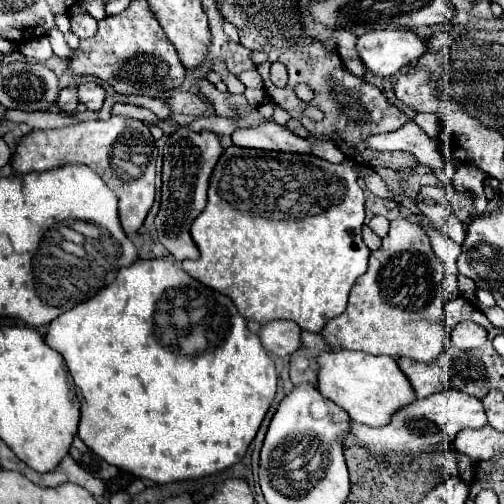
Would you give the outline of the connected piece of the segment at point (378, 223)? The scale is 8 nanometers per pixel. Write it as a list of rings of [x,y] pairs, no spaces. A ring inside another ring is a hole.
[[[374,216],[374,218],[370,220],[368,226],[372,228],[372,232],[376,232],[380,238],[384,238],[384,236],[388,234],[388,226],[390,226],[390,222],[388,222],[384,216]]]

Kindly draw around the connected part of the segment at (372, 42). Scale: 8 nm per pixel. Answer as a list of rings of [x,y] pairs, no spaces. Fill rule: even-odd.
[[[372,30],[358,38],[358,54],[376,76],[392,76],[426,50],[426,42],[412,30]]]

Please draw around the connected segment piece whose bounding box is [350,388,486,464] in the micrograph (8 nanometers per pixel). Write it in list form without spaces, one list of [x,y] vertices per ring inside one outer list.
[[[448,388],[424,400],[414,400],[406,408],[398,410],[392,416],[392,422],[382,428],[368,428],[364,424],[352,422],[350,434],[354,434],[360,440],[360,444],[368,448],[378,460],[384,458],[390,464],[400,464],[404,456],[416,456],[422,452],[430,452],[436,444],[444,440],[454,442],[456,434],[464,428],[482,428],[482,426],[486,426],[486,414],[484,414],[482,402],[466,392]]]

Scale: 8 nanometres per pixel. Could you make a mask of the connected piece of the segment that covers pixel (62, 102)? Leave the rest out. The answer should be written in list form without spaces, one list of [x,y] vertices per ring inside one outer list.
[[[66,86],[60,90],[60,98],[58,98],[58,106],[62,112],[66,114],[74,114],[76,112],[76,106],[80,104],[78,100],[78,86]]]

